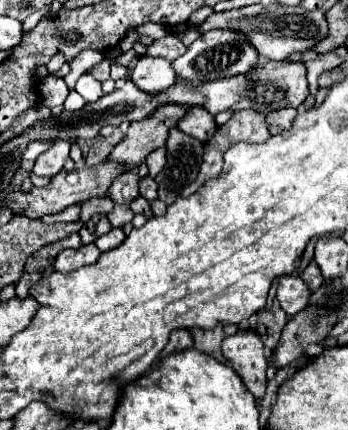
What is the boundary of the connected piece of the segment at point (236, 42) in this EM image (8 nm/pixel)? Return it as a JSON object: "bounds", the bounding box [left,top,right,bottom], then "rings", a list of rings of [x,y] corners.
{"bounds":[173,30,257,84],"rings":[[[211,30],[201,34],[183,56],[173,60],[173,70],[179,78],[189,80],[191,84],[199,84],[203,80],[219,80],[229,76],[239,76],[241,72],[249,72],[257,64],[255,48],[245,40],[243,34],[231,30]]]}

